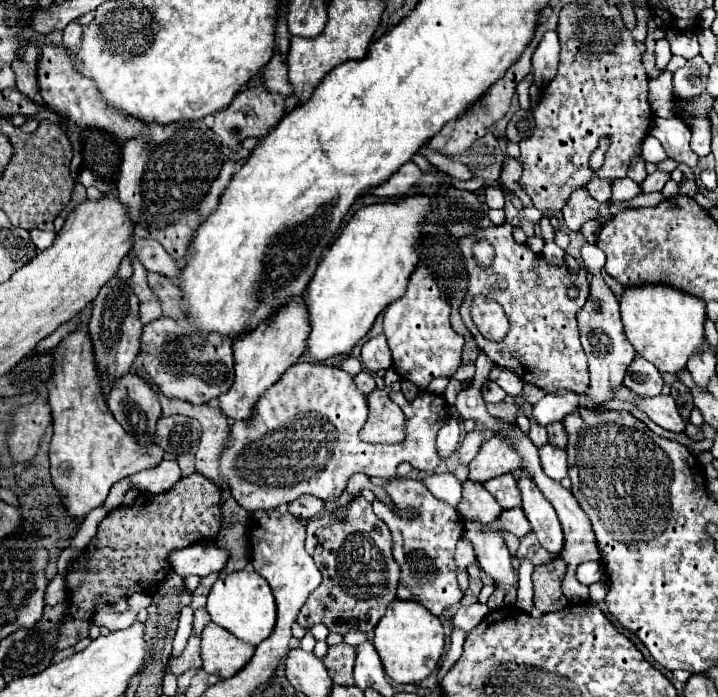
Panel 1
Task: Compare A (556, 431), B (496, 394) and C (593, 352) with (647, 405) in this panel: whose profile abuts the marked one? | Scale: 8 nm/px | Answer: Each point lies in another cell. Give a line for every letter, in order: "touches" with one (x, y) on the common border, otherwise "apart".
A: apart
B: apart
C: touches (612, 387)

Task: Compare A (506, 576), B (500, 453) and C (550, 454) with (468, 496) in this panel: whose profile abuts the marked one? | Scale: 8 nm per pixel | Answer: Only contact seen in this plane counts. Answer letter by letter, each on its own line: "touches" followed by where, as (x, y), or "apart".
A: touches (475, 521)
B: touches (475, 481)
C: apart

